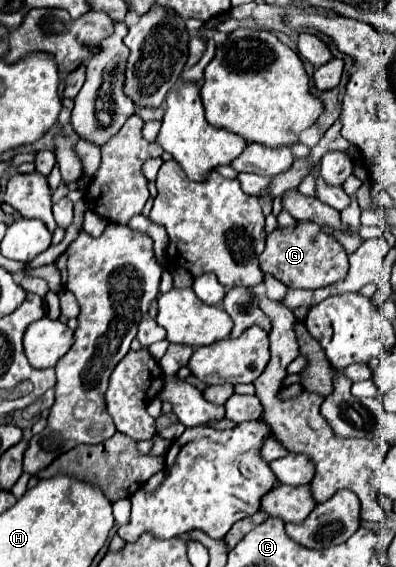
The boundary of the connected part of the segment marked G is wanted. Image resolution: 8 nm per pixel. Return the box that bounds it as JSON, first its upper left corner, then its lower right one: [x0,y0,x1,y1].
[260,224,348,290]

